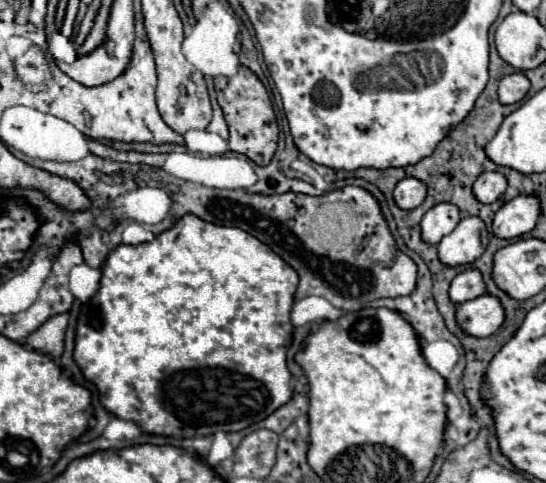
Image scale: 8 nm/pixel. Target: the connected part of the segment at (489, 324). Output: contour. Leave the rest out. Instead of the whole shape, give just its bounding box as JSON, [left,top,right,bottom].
[455,295,505,337]

